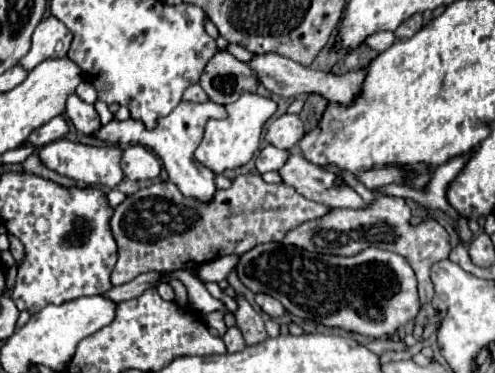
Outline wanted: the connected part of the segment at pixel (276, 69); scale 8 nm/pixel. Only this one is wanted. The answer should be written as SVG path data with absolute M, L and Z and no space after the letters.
M276 53L256 55L248 65L252 67L252 71L256 71L260 83L272 93L286 95L286 97L296 97L300 93L318 93L324 99L328 99L328 103L336 103L336 105L342 105L342 107L348 107L348 105L354 103L354 99L362 91L362 83L366 79L366 75L368 75L366 69L356 69L356 71L340 73L340 75L314 71L314 69L306 67L306 65L300 65L300 63L292 61L292 59L286 59L286 57L276 55Z

